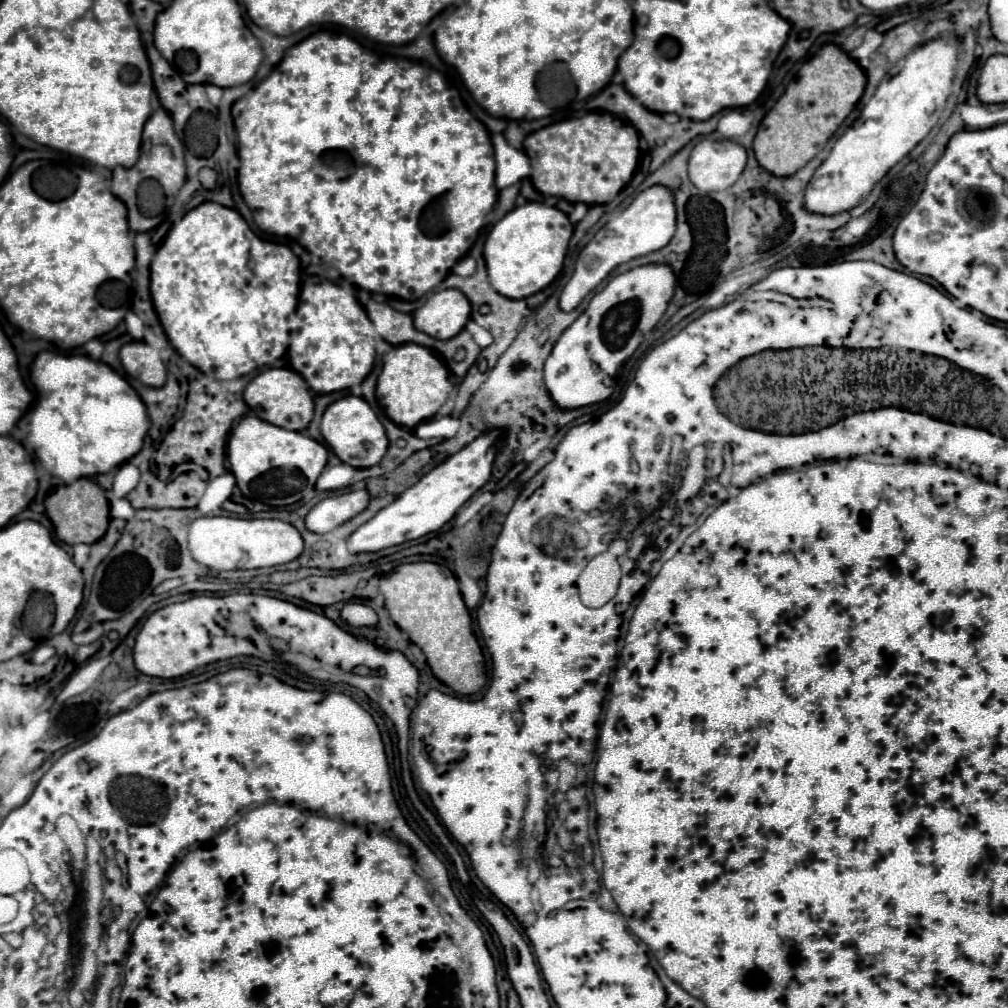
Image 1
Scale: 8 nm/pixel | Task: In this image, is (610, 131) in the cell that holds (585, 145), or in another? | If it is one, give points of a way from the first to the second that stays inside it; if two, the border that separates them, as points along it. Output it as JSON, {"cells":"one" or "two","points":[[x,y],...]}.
{"cells":"one","points":[[603,139]]}

